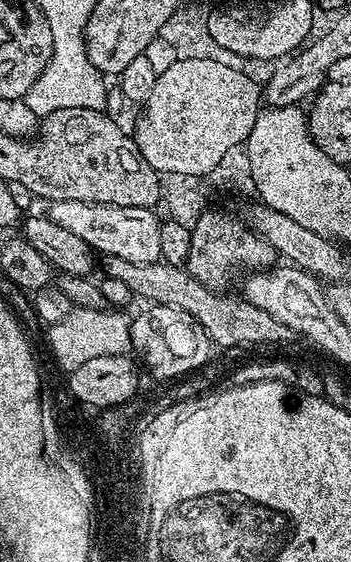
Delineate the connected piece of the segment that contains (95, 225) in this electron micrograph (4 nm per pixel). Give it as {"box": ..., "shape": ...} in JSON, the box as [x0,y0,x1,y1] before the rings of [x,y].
{"box":[49,199,161,263],"shape":[[[56,199],[50,204],[49,217],[57,225],[69,229],[73,237],[81,237],[100,256],[121,257],[121,261],[134,263],[160,262],[161,233],[160,220],[155,219],[155,211],[150,207],[114,207],[97,205],[72,199]]]}

